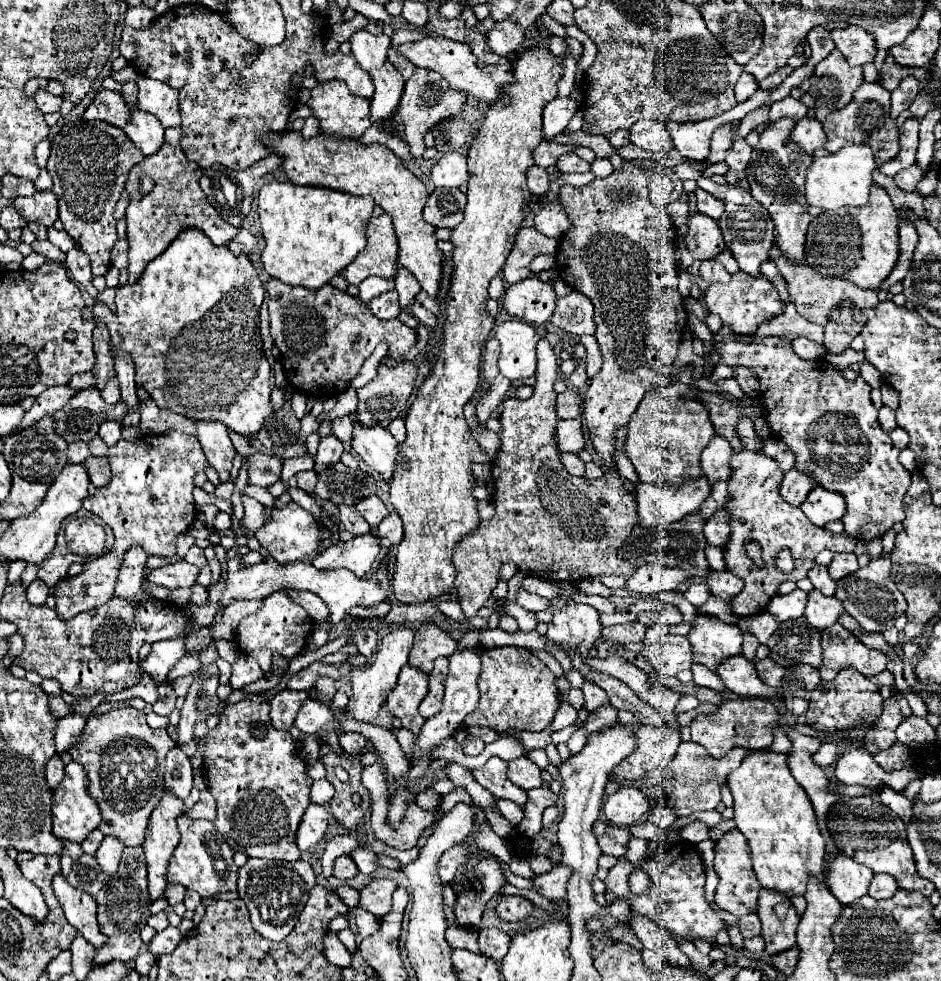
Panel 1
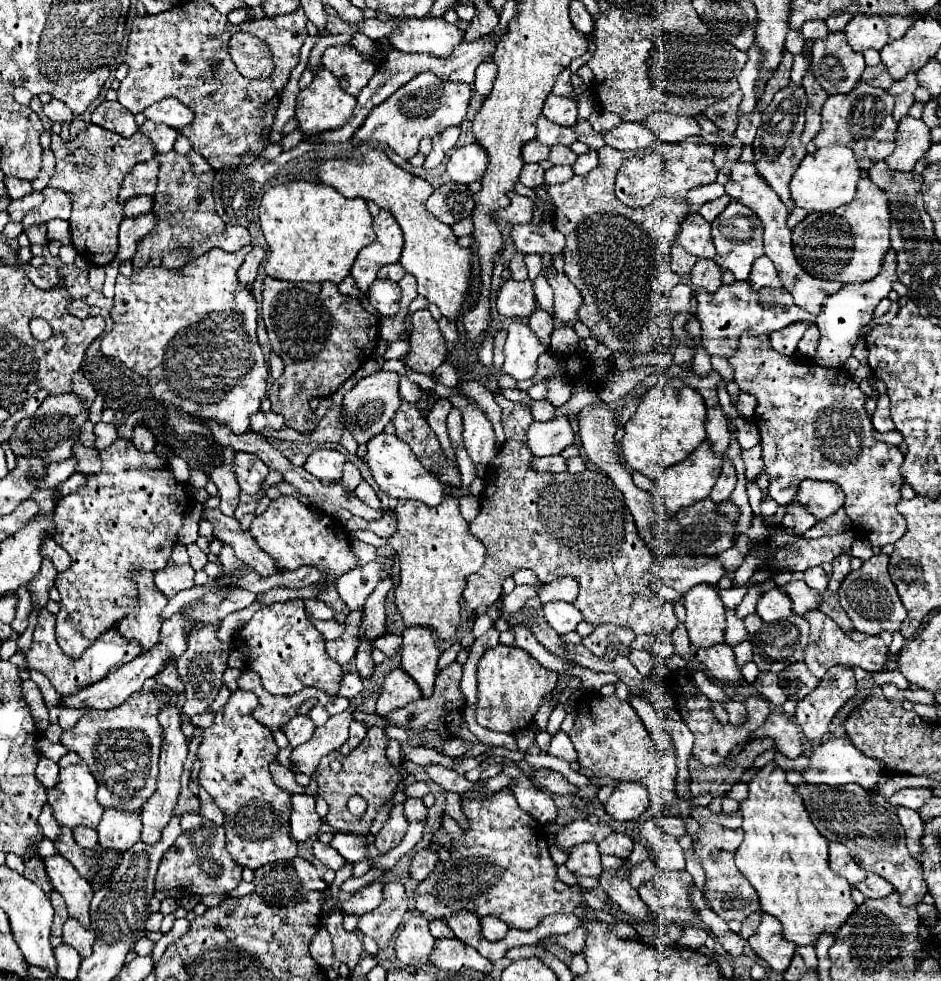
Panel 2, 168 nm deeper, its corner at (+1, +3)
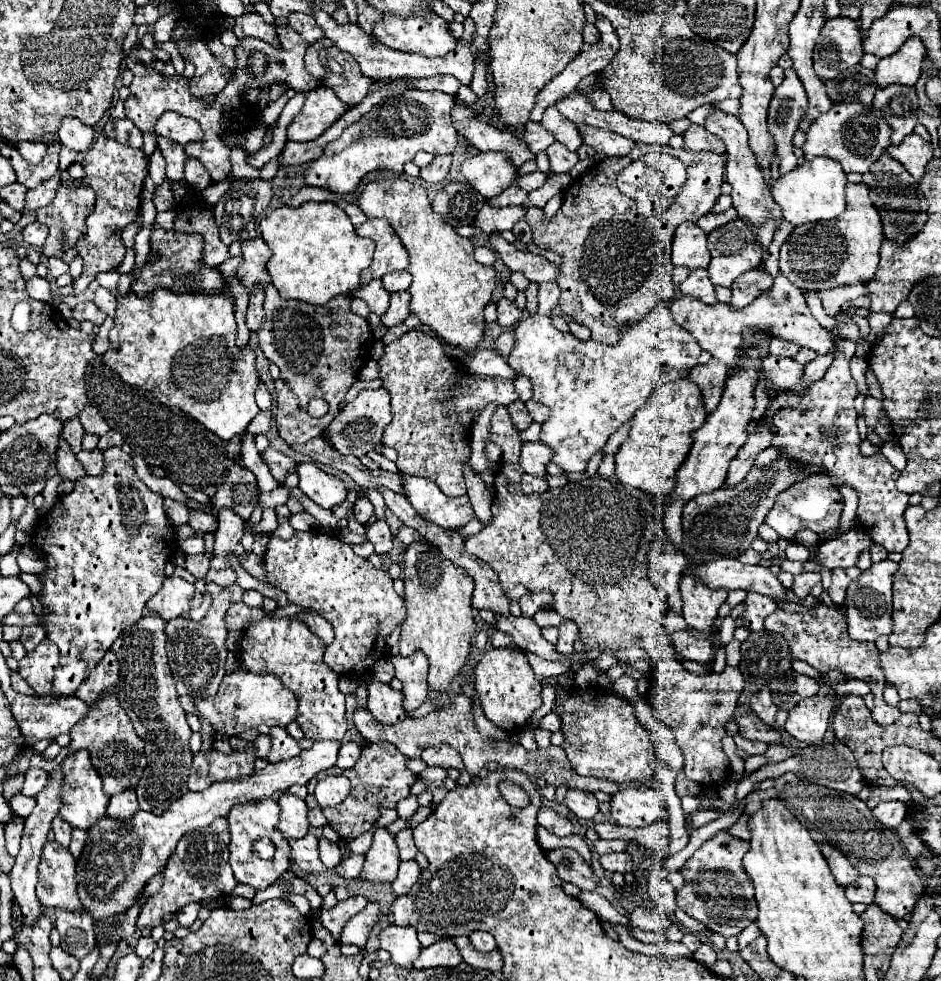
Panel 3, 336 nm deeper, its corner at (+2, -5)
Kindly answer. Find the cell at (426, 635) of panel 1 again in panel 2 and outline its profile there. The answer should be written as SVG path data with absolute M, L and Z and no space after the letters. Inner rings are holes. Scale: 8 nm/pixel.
M409 627L403 631L401 667L423 689L423 697L429 697L433 693L433 681L439 657L441 657L441 647L433 639L431 629Z

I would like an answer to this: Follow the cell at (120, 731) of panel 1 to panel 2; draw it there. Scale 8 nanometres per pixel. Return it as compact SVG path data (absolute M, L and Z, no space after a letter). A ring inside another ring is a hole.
M151 691L133 693L123 705L107 711L91 711L83 715L73 729L63 731L61 743L81 755L89 771L99 783L99 805L113 809L127 809L127 813L139 813L147 803L147 797L155 793L159 775L159 751L163 745L163 727L157 721L159 707L169 697L157 701Z

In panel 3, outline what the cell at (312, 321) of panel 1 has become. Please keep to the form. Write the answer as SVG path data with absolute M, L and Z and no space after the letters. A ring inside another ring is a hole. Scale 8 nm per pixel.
M268 285L264 311L266 323L258 333L258 345L266 359L280 369L280 379L274 389L278 405L276 427L288 445L308 443L318 437L340 411L340 403L346 399L348 389L358 381L360 369L370 361L374 337L368 321L352 313L346 295L332 297L326 305L318 307L304 301L286 301L274 285ZM312 397L322 397L330 405L330 411L320 419L308 415L308 403Z

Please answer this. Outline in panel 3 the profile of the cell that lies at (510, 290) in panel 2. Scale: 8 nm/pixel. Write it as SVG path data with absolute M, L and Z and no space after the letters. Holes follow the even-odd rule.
M508 299L498 301L498 325L512 327L514 323L520 321L520 317L522 317L522 311L514 305L514 301L508 301Z

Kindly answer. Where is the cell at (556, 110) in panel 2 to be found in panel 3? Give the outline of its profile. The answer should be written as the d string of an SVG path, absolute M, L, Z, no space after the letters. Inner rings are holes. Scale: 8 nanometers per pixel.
M548 107L544 111L544 117L540 123L546 127L546 131L550 131L554 135L556 141L566 145L570 151L576 151L582 145L582 137L578 135L576 125L572 121L568 121L556 107Z

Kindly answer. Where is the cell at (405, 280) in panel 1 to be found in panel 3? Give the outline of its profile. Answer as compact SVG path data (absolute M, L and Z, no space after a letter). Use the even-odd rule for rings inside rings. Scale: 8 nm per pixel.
M400 291L400 293L394 293L390 297L390 307L382 315L382 325L384 327L396 327L396 325L400 325L400 323L406 321L406 317L410 315L410 311L408 311L408 299L410 299L408 291Z

